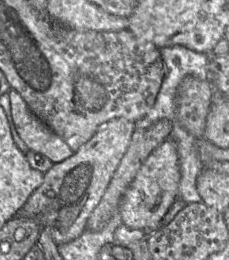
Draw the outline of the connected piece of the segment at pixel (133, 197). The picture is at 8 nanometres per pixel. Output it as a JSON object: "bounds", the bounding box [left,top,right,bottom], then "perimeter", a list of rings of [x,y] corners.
{"bounds":[119,137,180,232],"perimeter":[[[171,137],[146,158],[119,204],[122,223],[130,228],[153,232],[158,229],[169,207],[178,197],[180,166],[175,140]]]}

